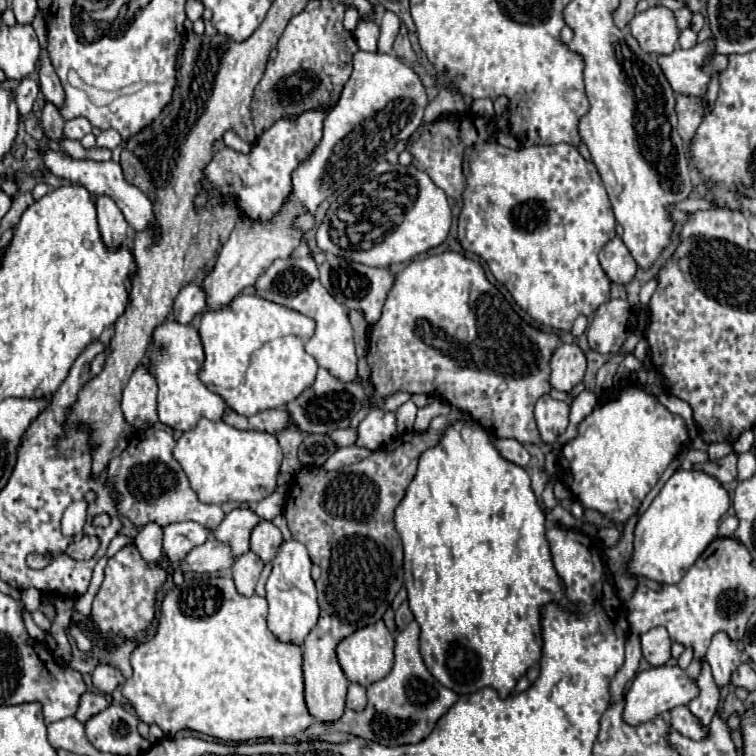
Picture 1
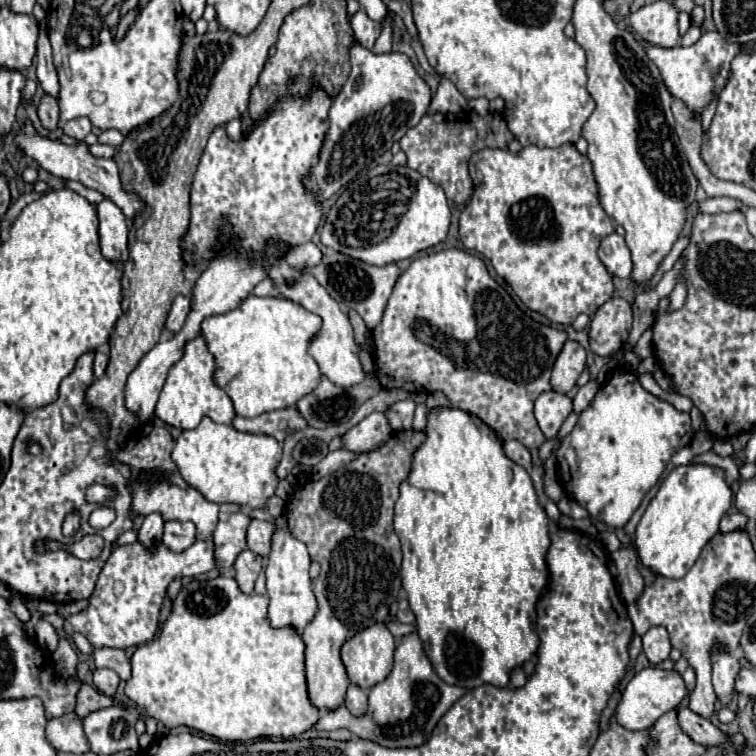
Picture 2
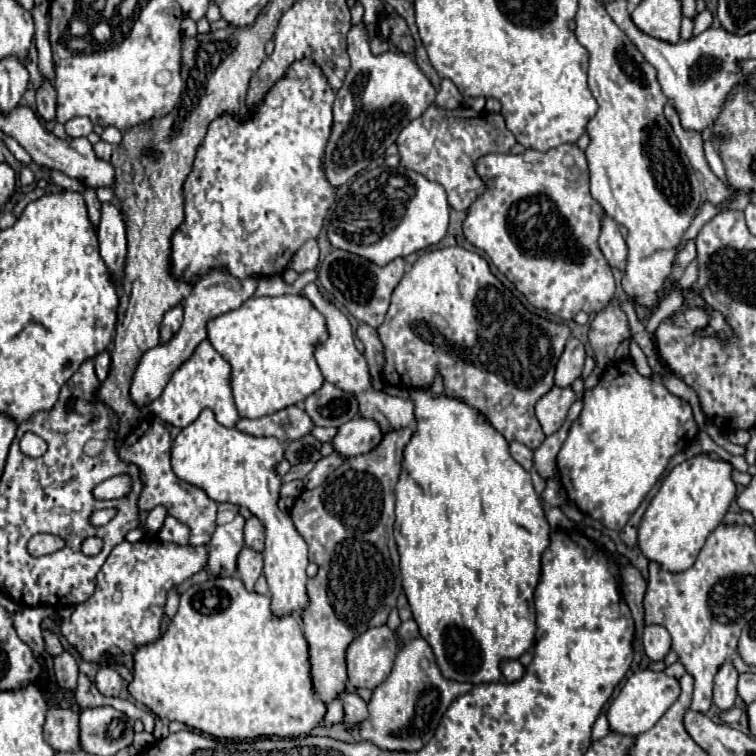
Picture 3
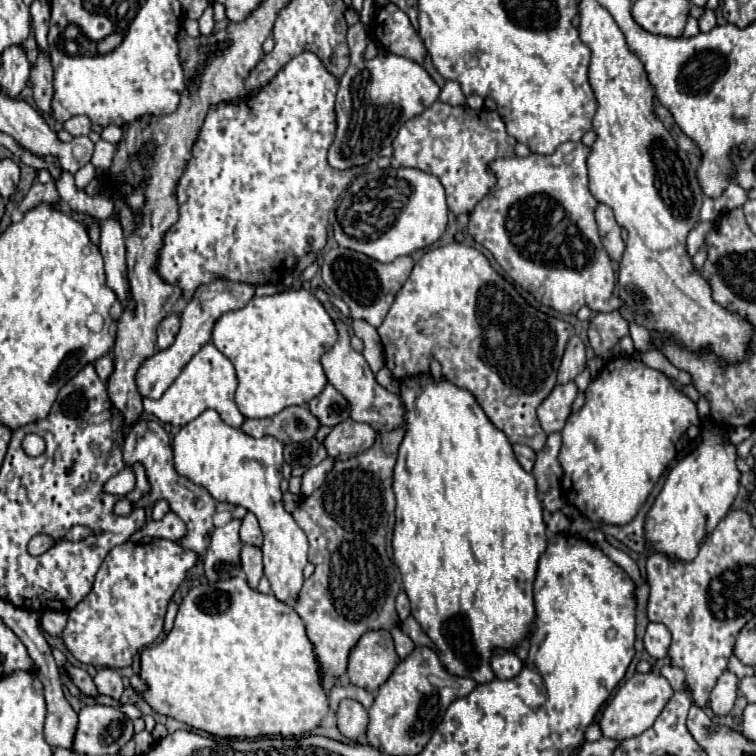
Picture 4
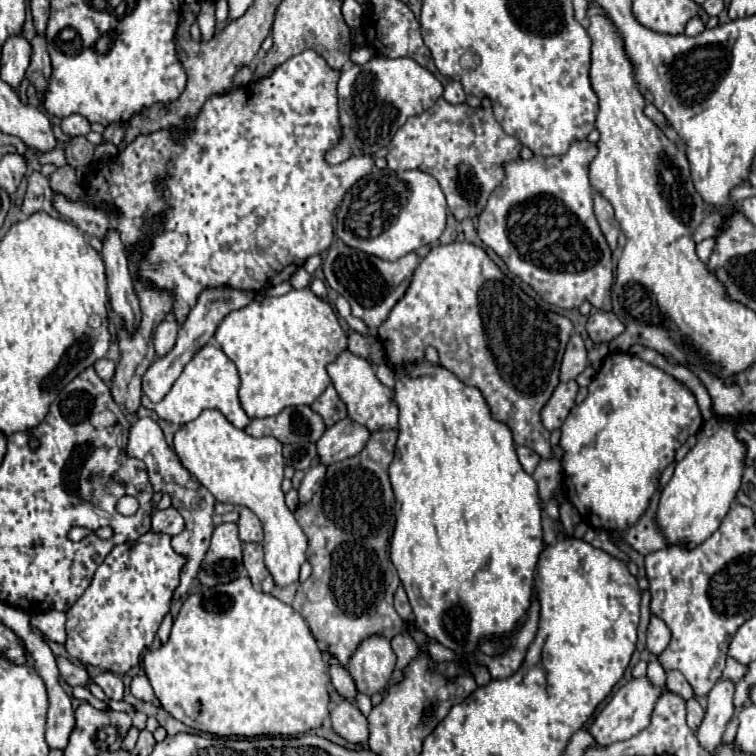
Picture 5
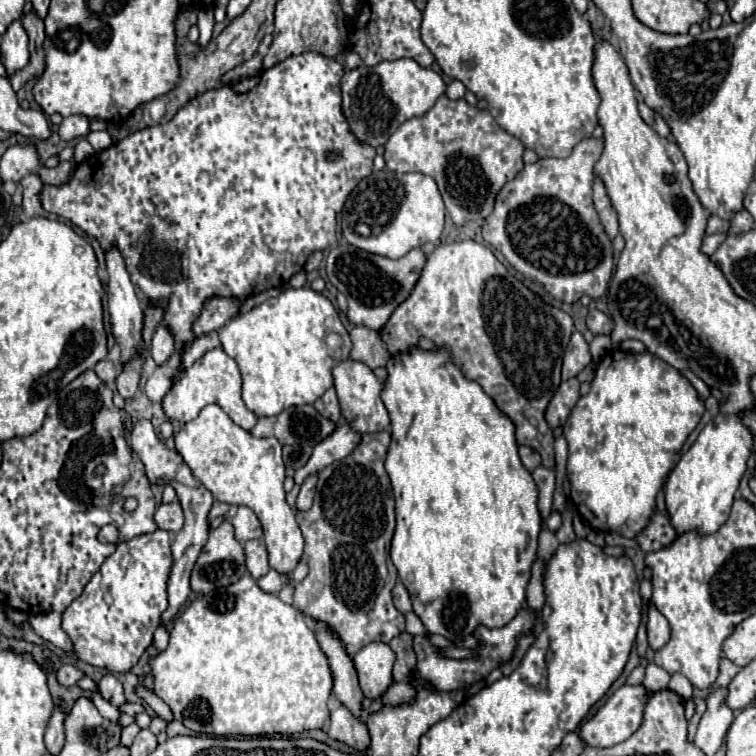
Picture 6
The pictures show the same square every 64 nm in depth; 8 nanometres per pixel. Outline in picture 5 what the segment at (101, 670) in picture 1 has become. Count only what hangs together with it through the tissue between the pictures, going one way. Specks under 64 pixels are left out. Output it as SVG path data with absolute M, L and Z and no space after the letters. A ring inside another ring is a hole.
M100 672L98 676L92 678L102 690L106 696L110 696L112 700L122 700L122 694L124 694L124 684L122 684L122 678L116 676L114 672Z

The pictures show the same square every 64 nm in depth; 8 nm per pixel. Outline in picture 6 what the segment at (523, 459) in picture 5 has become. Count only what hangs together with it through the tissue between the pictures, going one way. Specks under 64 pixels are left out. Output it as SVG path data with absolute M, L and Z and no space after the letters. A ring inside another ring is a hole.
M520 446L520 458L522 458L522 464L528 468L528 470L534 470L536 466L540 466L540 454L528 446Z

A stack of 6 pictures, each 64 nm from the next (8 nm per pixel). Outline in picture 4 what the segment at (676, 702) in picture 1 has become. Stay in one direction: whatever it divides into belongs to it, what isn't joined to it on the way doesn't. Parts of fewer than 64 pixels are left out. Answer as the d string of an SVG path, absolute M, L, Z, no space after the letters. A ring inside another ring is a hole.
M636 672L632 678L628 678L624 682L624 686L616 692L616 696L606 706L602 720L600 720L602 734L606 738L614 738L614 740L626 740L626 738L638 736L640 732L648 730L656 722L656 716L660 716L660 712L664 710L664 704L668 704L672 694L674 694L674 688L670 686L670 682L662 674Z

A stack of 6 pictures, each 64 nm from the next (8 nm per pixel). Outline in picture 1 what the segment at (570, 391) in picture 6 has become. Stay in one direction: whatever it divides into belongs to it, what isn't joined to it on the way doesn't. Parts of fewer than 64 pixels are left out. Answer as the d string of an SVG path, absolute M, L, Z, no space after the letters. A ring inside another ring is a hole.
M544 394L534 408L534 416L538 422L540 438L544 444L554 444L562 432L568 428L568 412L570 406L566 402L552 400L548 394Z

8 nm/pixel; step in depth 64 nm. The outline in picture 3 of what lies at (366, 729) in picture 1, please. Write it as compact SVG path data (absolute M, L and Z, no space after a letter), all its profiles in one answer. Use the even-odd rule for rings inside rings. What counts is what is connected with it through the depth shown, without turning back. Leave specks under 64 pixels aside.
M406 640L396 654L390 676L374 688L372 700L368 702L368 720L356 724L356 732L364 740L384 750L416 752L434 736L434 730L442 714L448 710L448 704L452 704L454 698L466 694L470 688L470 684L452 682L440 674L426 640ZM334 700L326 706L326 716L324 716L326 726L336 726L336 724L344 724L344 708L342 708L342 700Z

